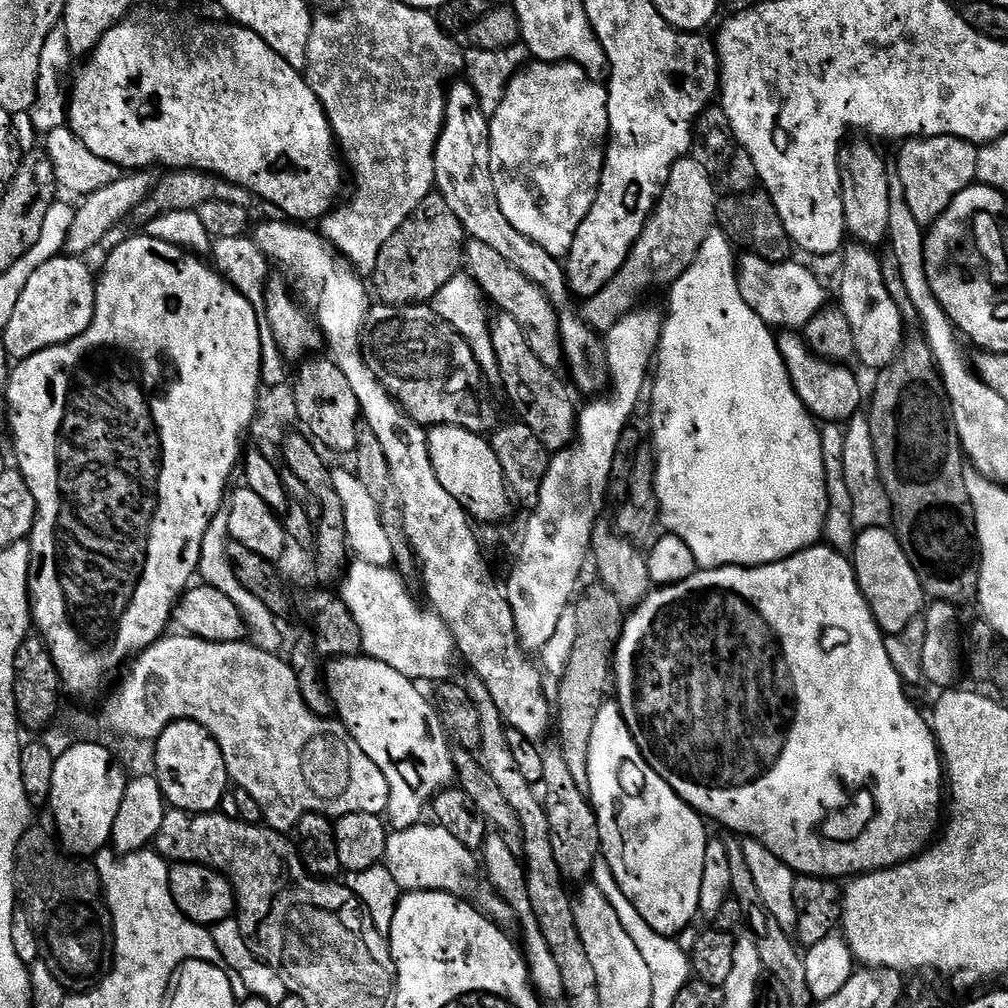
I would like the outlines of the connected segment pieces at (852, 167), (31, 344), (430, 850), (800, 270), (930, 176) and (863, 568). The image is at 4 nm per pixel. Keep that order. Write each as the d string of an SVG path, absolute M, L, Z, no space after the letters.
M856 140L840 149L840 197L844 211L844 227L855 243L865 246L883 245L890 226L890 164L876 153L875 143Z
M61 254L34 270L10 322L2 329L2 343L13 361L28 360L44 348L70 342L92 325L98 280L84 263L83 259Z
M421 822L401 832L393 831L386 842L383 863L390 870L394 882L404 892L463 893L472 868L473 849L462 846L450 830L435 822Z
M744 254L736 266L736 281L746 298L746 306L773 330L802 330L826 307L820 280L804 264L772 263L756 255Z
M963 135L921 136L905 140L899 145L900 157L894 160L894 171L902 178L902 190L906 198L906 206L918 222L931 226L954 202L962 190L973 187L977 183L978 148L970 141L963 140Z
M865 528L856 537L856 546L850 559L856 569L856 581L874 614L876 624L885 637L903 636L906 626L914 622L925 611L926 597L924 587L918 582L918 574L914 574L914 566L910 566L910 558L906 558L906 550L898 542L895 531L888 528Z

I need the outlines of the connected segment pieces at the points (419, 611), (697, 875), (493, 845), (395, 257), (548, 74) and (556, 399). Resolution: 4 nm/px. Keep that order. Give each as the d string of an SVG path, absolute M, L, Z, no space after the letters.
M357 558L349 563L338 595L358 626L363 655L386 662L398 674L417 682L451 681L452 663L458 660L452 631L435 610L423 608L404 584L407 584L405 577L391 567L379 568Z
M615 702L604 704L594 721L590 738L590 786L586 791L598 818L602 858L610 866L618 886L622 886L622 894L630 898L638 914L658 934L678 937L697 919L700 910L702 866L706 862L710 833L704 829L705 821L700 813L642 758L642 750L638 750L638 742L634 742L634 734L630 734L630 726L626 726L626 718L622 718L620 705Z
M495 830L489 831L488 837L484 839L482 855L484 855L484 872L488 875L487 883L495 888L503 900L510 905L515 923L517 925L520 923L521 937L519 936L519 939L522 941L524 958L528 961L528 976L532 979L532 986L536 989L537 997L544 1002L547 1000L563 1001L562 973L558 970L558 962L554 962L554 954L542 934L540 923L532 909L521 857L516 856L514 850L506 846L506 842L502 842L502 838Z
M427 196L382 246L377 268L370 275L375 299L382 304L428 304L450 278L461 275L466 264L465 243L462 222L446 206L443 196Z
M532 62L513 76L508 83L506 94L502 98L502 106L498 106L496 113L489 119L490 130L490 174L494 178L494 194L498 194L498 206L502 206L502 214L506 214L506 222L518 230L530 242L538 242L546 254L557 258L567 257L568 251L574 246L574 238L578 234L578 226L590 214L590 206L594 206L594 198L600 189L600 179L604 169L604 157L608 147L608 90L601 81L591 80L582 70L582 66L561 62L550 64L547 62Z
M500 314L491 321L492 345L496 355L496 365L500 367L499 383L504 383L504 392L512 403L512 408L517 412L519 423L530 426L534 434L538 434L538 442L555 454L567 448L576 438L578 423L578 404L572 401L574 392L567 383L560 381L560 372L555 368L547 368L530 350L530 342L514 322L514 318Z

